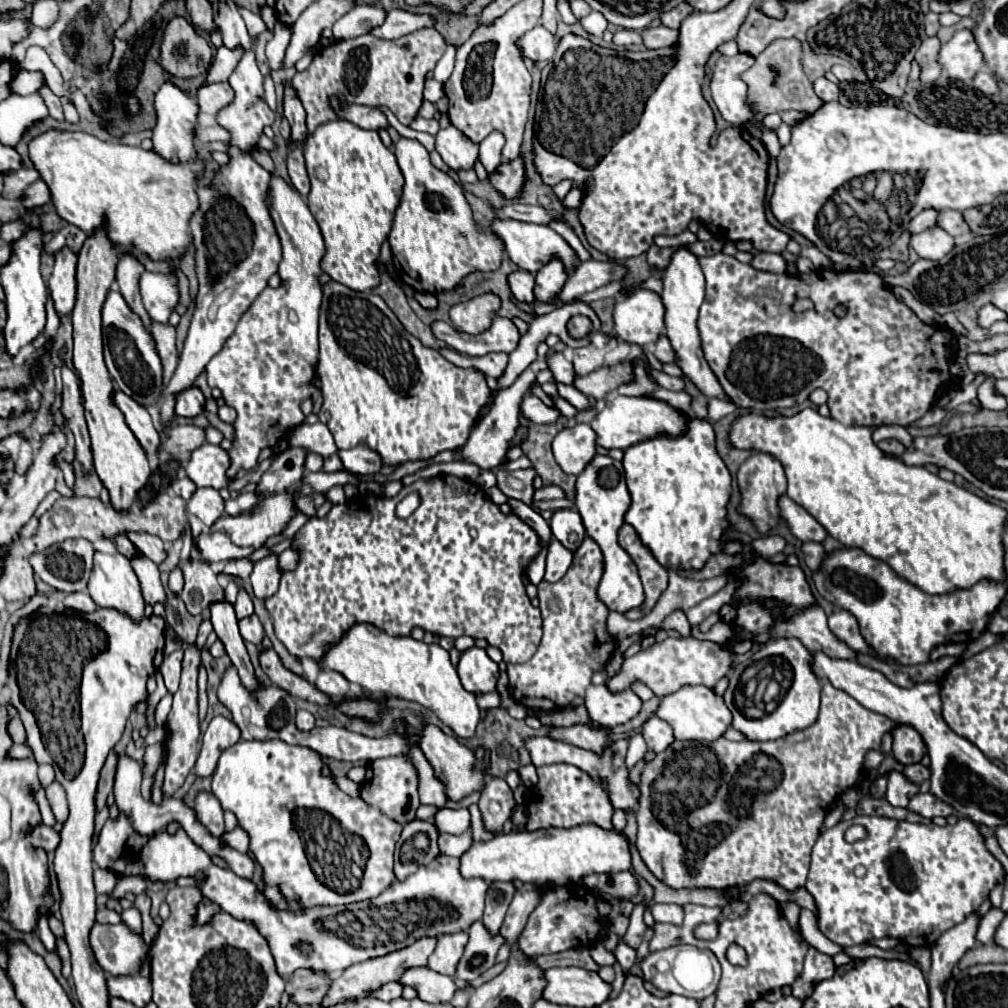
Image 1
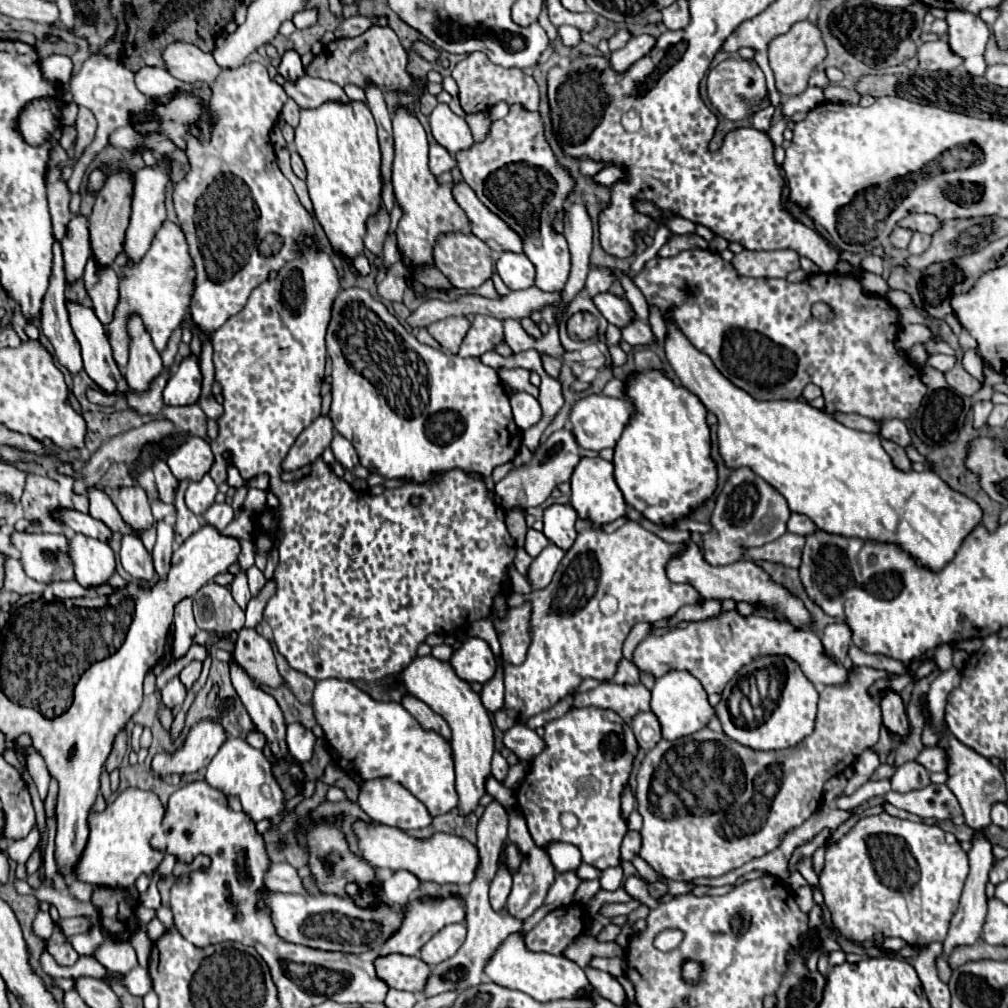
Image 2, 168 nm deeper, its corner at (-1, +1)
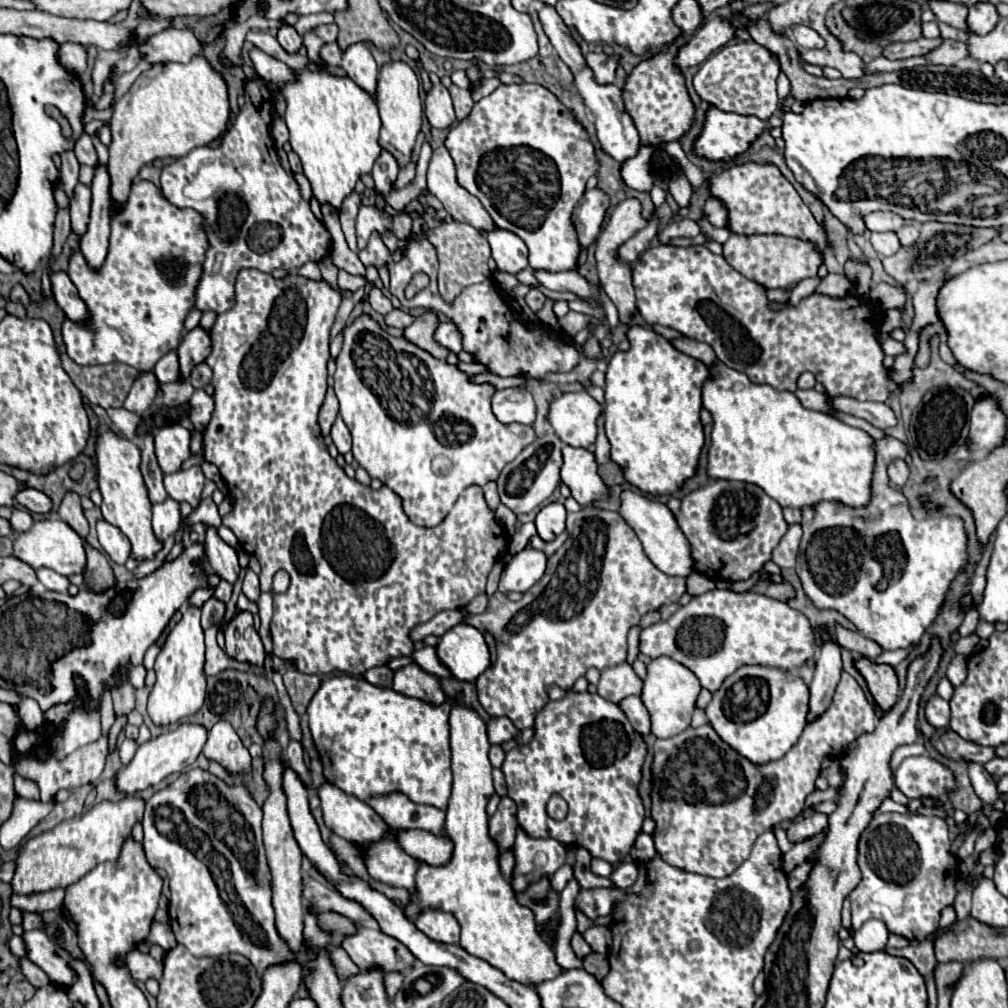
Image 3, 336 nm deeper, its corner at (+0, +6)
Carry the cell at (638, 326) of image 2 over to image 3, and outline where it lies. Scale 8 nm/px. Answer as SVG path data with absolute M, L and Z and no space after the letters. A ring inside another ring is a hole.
M628 197L624 201L620 201L612 215L610 215L610 221L606 223L604 231L598 235L596 239L596 265L598 265L598 277L600 277L600 285L604 287L606 295L614 301L614 305L618 307L618 313L620 313L620 321L622 323L628 323L632 313L636 311L634 309L634 287L632 287L632 267L628 263L624 263L620 257L618 257L618 247L624 245L636 231L644 229L648 225L648 221L642 217L642 205L638 199L634 197Z

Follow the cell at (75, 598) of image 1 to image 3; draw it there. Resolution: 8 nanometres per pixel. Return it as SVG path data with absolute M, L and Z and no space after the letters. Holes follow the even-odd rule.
M38 569L36 571L36 577L38 581L50 589L50 591L60 591L60 593L66 593L68 587L70 587L70 581L66 577L62 577L60 573L54 573L52 569Z

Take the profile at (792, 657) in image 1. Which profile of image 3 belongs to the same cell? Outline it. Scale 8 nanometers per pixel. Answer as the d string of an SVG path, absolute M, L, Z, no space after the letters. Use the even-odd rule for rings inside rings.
M742 667L738 671L752 671L752 677L762 677L762 705L750 707L750 703L734 703L726 699L728 689L738 681L738 675L728 677L712 695L712 701L706 707L706 717L714 731L724 743L734 751L746 757L754 765L764 765L786 755L786 751L798 741L800 733L806 727L806 709L808 709L808 687L806 683L788 671L766 669L766 667Z

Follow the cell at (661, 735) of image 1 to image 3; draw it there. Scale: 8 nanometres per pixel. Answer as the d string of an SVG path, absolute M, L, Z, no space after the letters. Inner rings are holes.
M630 695L630 697L624 697L618 707L626 713L628 721L632 723L632 727L640 733L640 735L648 735L650 733L650 715L646 713L646 707L642 705L640 697L636 695Z

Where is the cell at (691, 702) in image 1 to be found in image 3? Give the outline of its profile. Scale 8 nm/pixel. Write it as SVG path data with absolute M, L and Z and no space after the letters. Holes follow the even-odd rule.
M656 657L646 665L646 679L642 687L642 703L650 713L652 733L656 737L674 737L690 727L690 719L694 713L694 703L700 693L700 681L694 677L690 669L680 665L670 657Z

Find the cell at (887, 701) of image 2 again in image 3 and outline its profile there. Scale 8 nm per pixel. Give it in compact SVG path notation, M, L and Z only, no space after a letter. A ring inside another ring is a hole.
M856 657L854 667L866 679L868 691L882 711L890 709L898 701L898 677L890 665L880 665L868 657Z

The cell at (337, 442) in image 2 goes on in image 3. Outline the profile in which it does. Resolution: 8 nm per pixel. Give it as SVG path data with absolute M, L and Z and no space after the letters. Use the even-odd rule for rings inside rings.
M338 415L336 417L336 421L334 421L334 425L332 425L332 441L334 441L334 445L338 447L338 451L344 455L344 453L348 453L350 451L350 447L352 447L352 439L350 439L350 431L348 431L348 427L346 427L346 423L342 421L342 417Z

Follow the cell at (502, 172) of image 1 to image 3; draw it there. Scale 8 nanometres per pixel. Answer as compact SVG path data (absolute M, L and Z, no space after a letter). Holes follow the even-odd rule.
M510 83L510 85L500 85L496 91L492 91L488 97L482 97L478 103L474 103L470 115L462 121L458 121L456 125L450 127L448 131L448 137L444 141L450 157L454 159L454 167L456 167L456 177L458 177L458 183L468 191L472 193L474 197L478 197L478 201L482 203L482 207L488 211L488 215L492 217L494 225L496 227L502 227L502 229L508 229L512 233L516 233L528 247L528 261L530 261L530 267L532 269L546 269L546 271L570 271L576 267L576 261L578 261L578 255L580 255L580 243L578 243L578 235L576 235L576 229L574 229L574 223L572 223L572 211L576 207L576 203L582 199L584 191L586 191L586 181L598 171L598 159L596 159L596 151L594 151L594 145L590 141L590 135L588 131L582 127L582 123L574 117L574 113L564 107L556 95L552 95L546 87L542 85L534 85L534 83Z

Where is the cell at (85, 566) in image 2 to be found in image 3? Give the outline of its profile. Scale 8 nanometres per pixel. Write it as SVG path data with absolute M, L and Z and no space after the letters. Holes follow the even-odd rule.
M60 519L36 521L28 531L18 533L14 537L12 545L14 545L14 557L24 561L26 565L30 565L32 569L48 567L48 569L54 569L56 573L68 577L74 573L82 573L82 569L86 567L86 553L84 553L82 539Z

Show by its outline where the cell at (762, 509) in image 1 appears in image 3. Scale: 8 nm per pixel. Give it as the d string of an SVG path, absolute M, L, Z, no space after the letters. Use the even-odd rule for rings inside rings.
M714 481L700 487L682 499L676 521L690 545L696 573L714 581L726 579L730 583L746 581L752 573L760 573L756 583L770 583L770 573L762 569L772 561L772 551L788 531L788 523L782 517L782 507L772 497L766 497L756 485Z

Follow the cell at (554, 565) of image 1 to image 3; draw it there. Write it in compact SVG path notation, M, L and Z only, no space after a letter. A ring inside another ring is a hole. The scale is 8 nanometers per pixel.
M524 549L512 557L512 561L504 567L498 591L528 591L544 573L546 555L536 549Z

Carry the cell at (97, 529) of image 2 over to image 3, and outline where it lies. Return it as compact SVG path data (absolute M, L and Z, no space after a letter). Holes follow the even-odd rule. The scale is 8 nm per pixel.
M20 489L14 499L22 507L26 507L28 511L34 511L34 513L48 513L52 507L50 499L42 491L36 491L36 489Z

